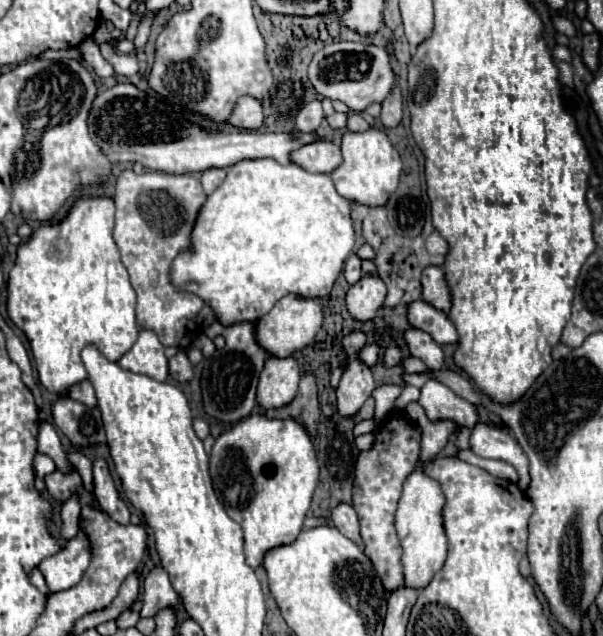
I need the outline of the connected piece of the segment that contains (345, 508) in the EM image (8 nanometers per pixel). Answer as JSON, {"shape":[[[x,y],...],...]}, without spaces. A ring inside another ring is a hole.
{"shape":[[[340,502],[340,504],[332,510],[330,518],[332,518],[332,524],[334,524],[344,536],[348,536],[350,540],[354,540],[356,544],[362,544],[362,540],[360,540],[360,522],[358,522],[358,516],[356,516],[356,512],[354,512],[354,508],[352,508],[350,504]]]}

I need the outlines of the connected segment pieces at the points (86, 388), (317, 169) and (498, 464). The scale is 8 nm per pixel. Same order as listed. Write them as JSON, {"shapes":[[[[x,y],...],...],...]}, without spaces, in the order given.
{"shapes":[[[[84,380],[84,382],[76,384],[76,386],[72,386],[70,388],[70,398],[74,398],[76,402],[86,404],[90,408],[96,406],[96,394],[94,394],[94,388],[92,388],[90,380]]],[[[314,142],[314,146],[302,146],[292,156],[292,162],[302,166],[312,174],[330,174],[334,168],[342,164],[340,146],[334,142]]],[[[476,460],[474,462],[476,466],[488,470],[490,474],[498,476],[498,478],[506,478],[510,482],[518,482],[518,474],[516,474],[516,468],[508,462],[502,462],[502,460]]]]}

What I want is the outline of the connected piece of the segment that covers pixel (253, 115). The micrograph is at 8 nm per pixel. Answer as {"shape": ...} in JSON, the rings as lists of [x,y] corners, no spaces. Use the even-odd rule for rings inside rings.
{"shape":[[[240,96],[236,100],[236,106],[234,106],[230,118],[228,118],[228,122],[232,126],[246,128],[246,130],[260,128],[262,126],[262,120],[264,120],[262,104],[254,96]]]}

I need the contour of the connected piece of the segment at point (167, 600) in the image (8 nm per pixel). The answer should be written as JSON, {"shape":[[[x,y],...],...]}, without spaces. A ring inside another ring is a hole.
{"shape":[[[162,566],[154,568],[146,580],[144,580],[144,596],[142,596],[142,610],[140,616],[154,616],[156,612],[170,608],[178,604],[178,594],[174,592],[168,574],[162,570]]]}

